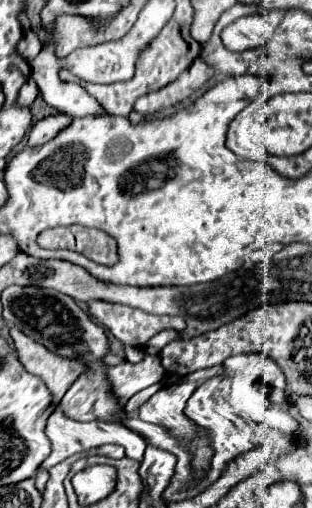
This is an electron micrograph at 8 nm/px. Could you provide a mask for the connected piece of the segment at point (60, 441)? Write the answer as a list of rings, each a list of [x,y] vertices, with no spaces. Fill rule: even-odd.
[[[57,409],[51,415],[51,419],[47,423],[47,437],[51,439],[51,455],[41,463],[41,467],[45,467],[45,469],[57,465],[59,461],[63,461],[63,459],[67,459],[75,453],[83,453],[83,451],[89,451],[91,447],[99,447],[99,445],[105,445],[105,443],[121,445],[126,450],[126,456],[135,459],[135,461],[141,461],[143,451],[145,451],[145,441],[124,426],[104,421],[89,421],[89,423],[73,421],[69,417],[65,417],[65,413],[61,409]]]

